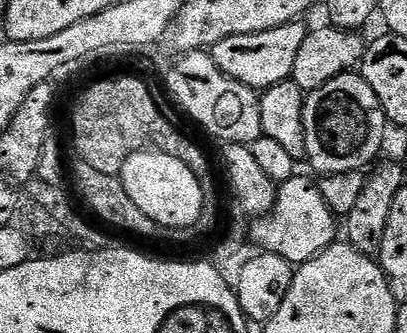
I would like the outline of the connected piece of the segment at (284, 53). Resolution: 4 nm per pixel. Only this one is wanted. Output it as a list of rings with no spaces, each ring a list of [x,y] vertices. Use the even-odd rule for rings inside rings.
[[[296,20],[265,32],[226,38],[210,47],[209,56],[215,61],[215,67],[227,78],[249,86],[256,92],[264,92],[290,79],[293,60],[297,60],[297,52],[301,52],[301,44],[309,33],[308,27],[303,27],[303,24]]]

